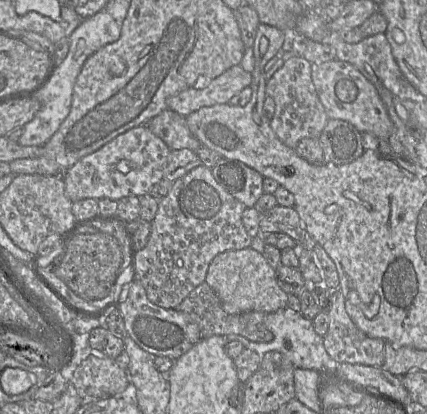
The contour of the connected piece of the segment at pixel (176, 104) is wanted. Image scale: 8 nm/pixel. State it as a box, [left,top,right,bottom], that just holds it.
[167,65,252,117]

